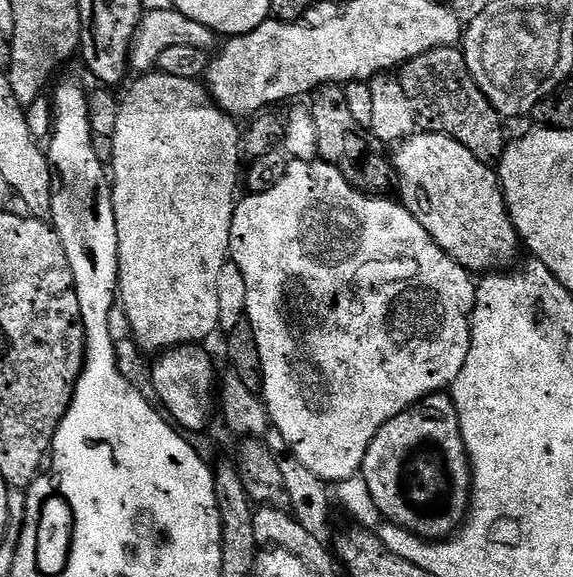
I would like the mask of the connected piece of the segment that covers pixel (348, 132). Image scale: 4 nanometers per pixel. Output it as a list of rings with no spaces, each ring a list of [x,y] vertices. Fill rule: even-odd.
[[[324,83],[310,92],[311,107],[309,114],[313,121],[313,129],[317,129],[318,158],[324,163],[333,165],[358,191],[364,193],[383,193],[387,186],[392,186],[393,171],[379,155],[362,155],[367,143],[363,140],[364,132],[359,124],[353,121],[353,113],[349,113],[349,101],[345,101],[343,87],[337,83]]]

